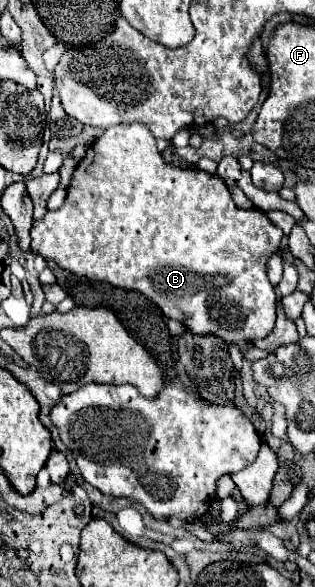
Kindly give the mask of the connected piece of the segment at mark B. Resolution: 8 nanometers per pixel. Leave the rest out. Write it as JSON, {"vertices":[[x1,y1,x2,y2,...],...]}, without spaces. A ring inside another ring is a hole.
{"vertices":[[142,123,110,127,88,147,86,157,76,167,66,189,64,205,34,221,30,249,78,277,140,291,156,303,168,319,180,321,194,335,216,335,238,347,244,345,244,341,262,339,274,329,278,303,266,275,266,263,280,247,284,235,282,229,270,223,264,211,276,209,280,195,254,187,248,171,244,171,234,157,220,161,218,175,166,165,156,147,156,139],[226,185,238,185,246,197,254,201,254,209,246,211,236,207]]}

